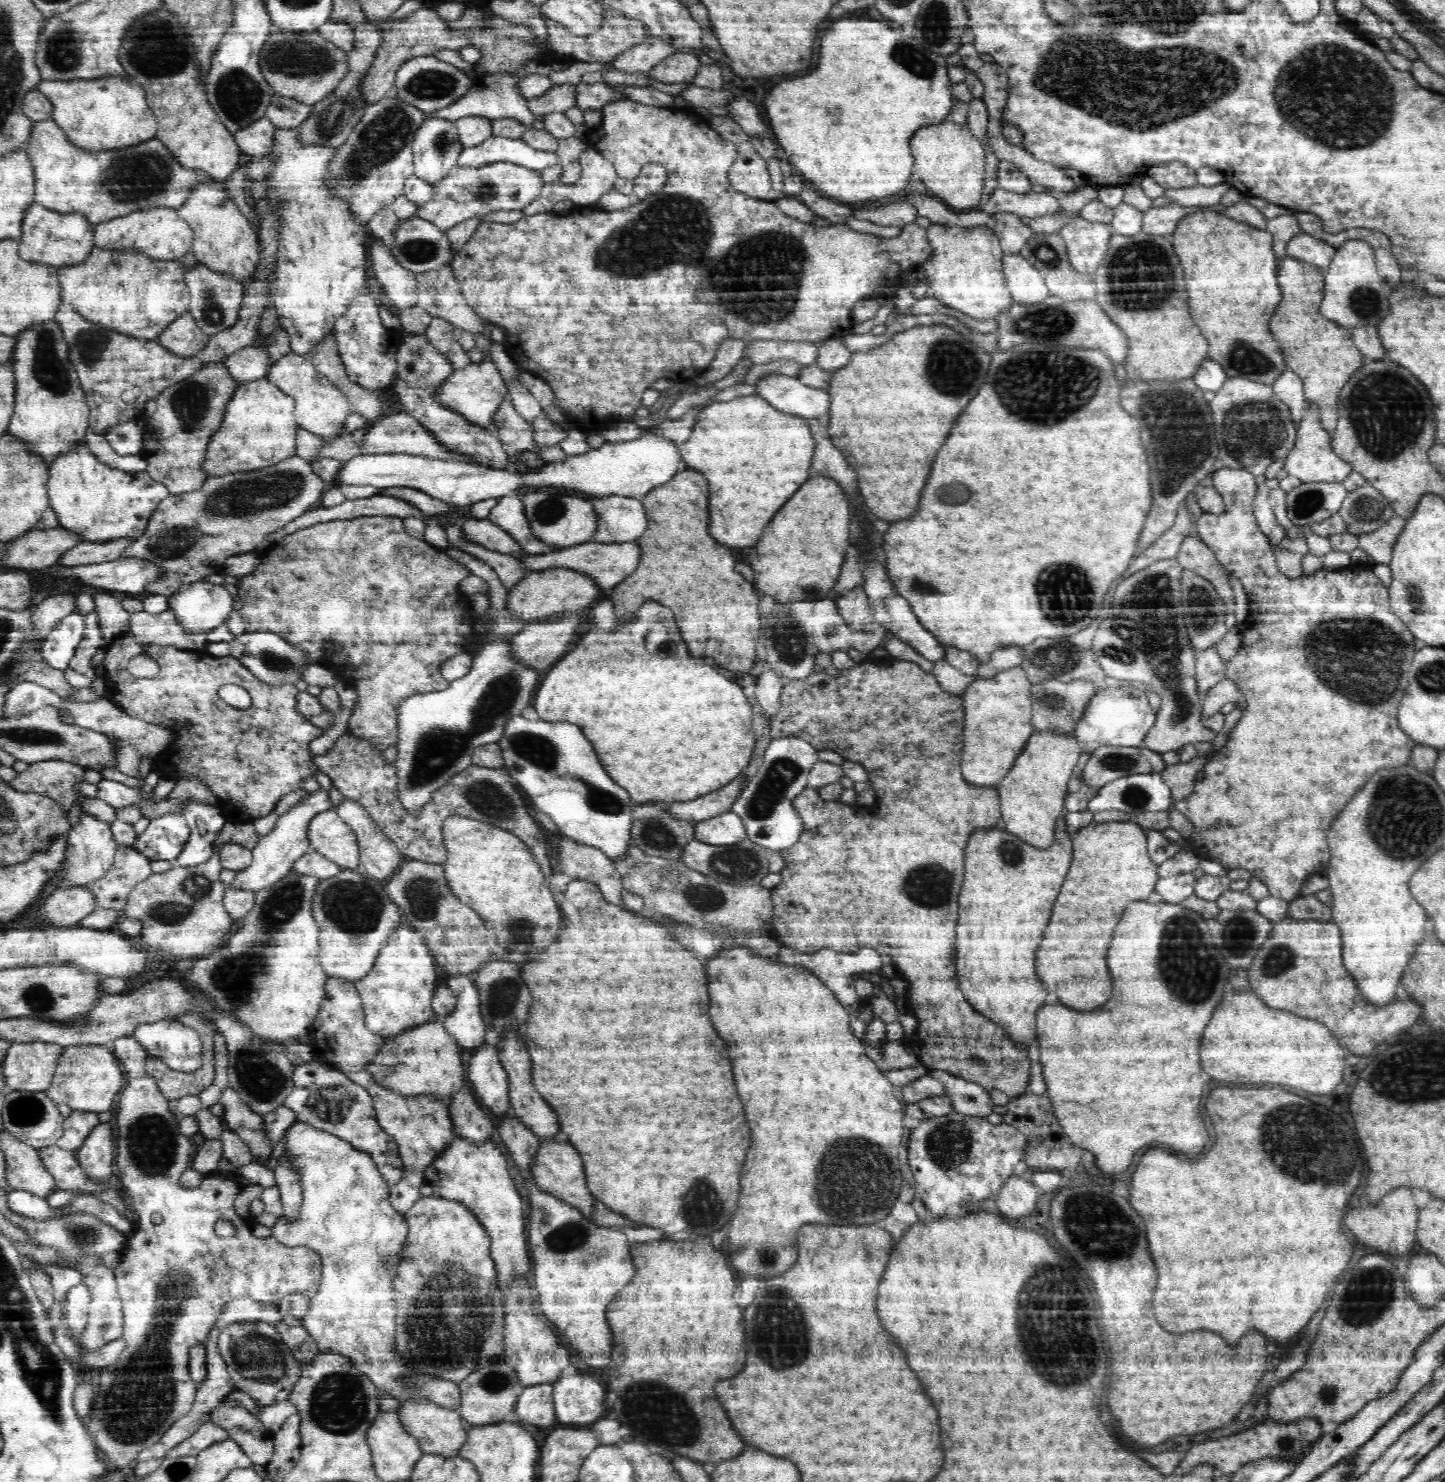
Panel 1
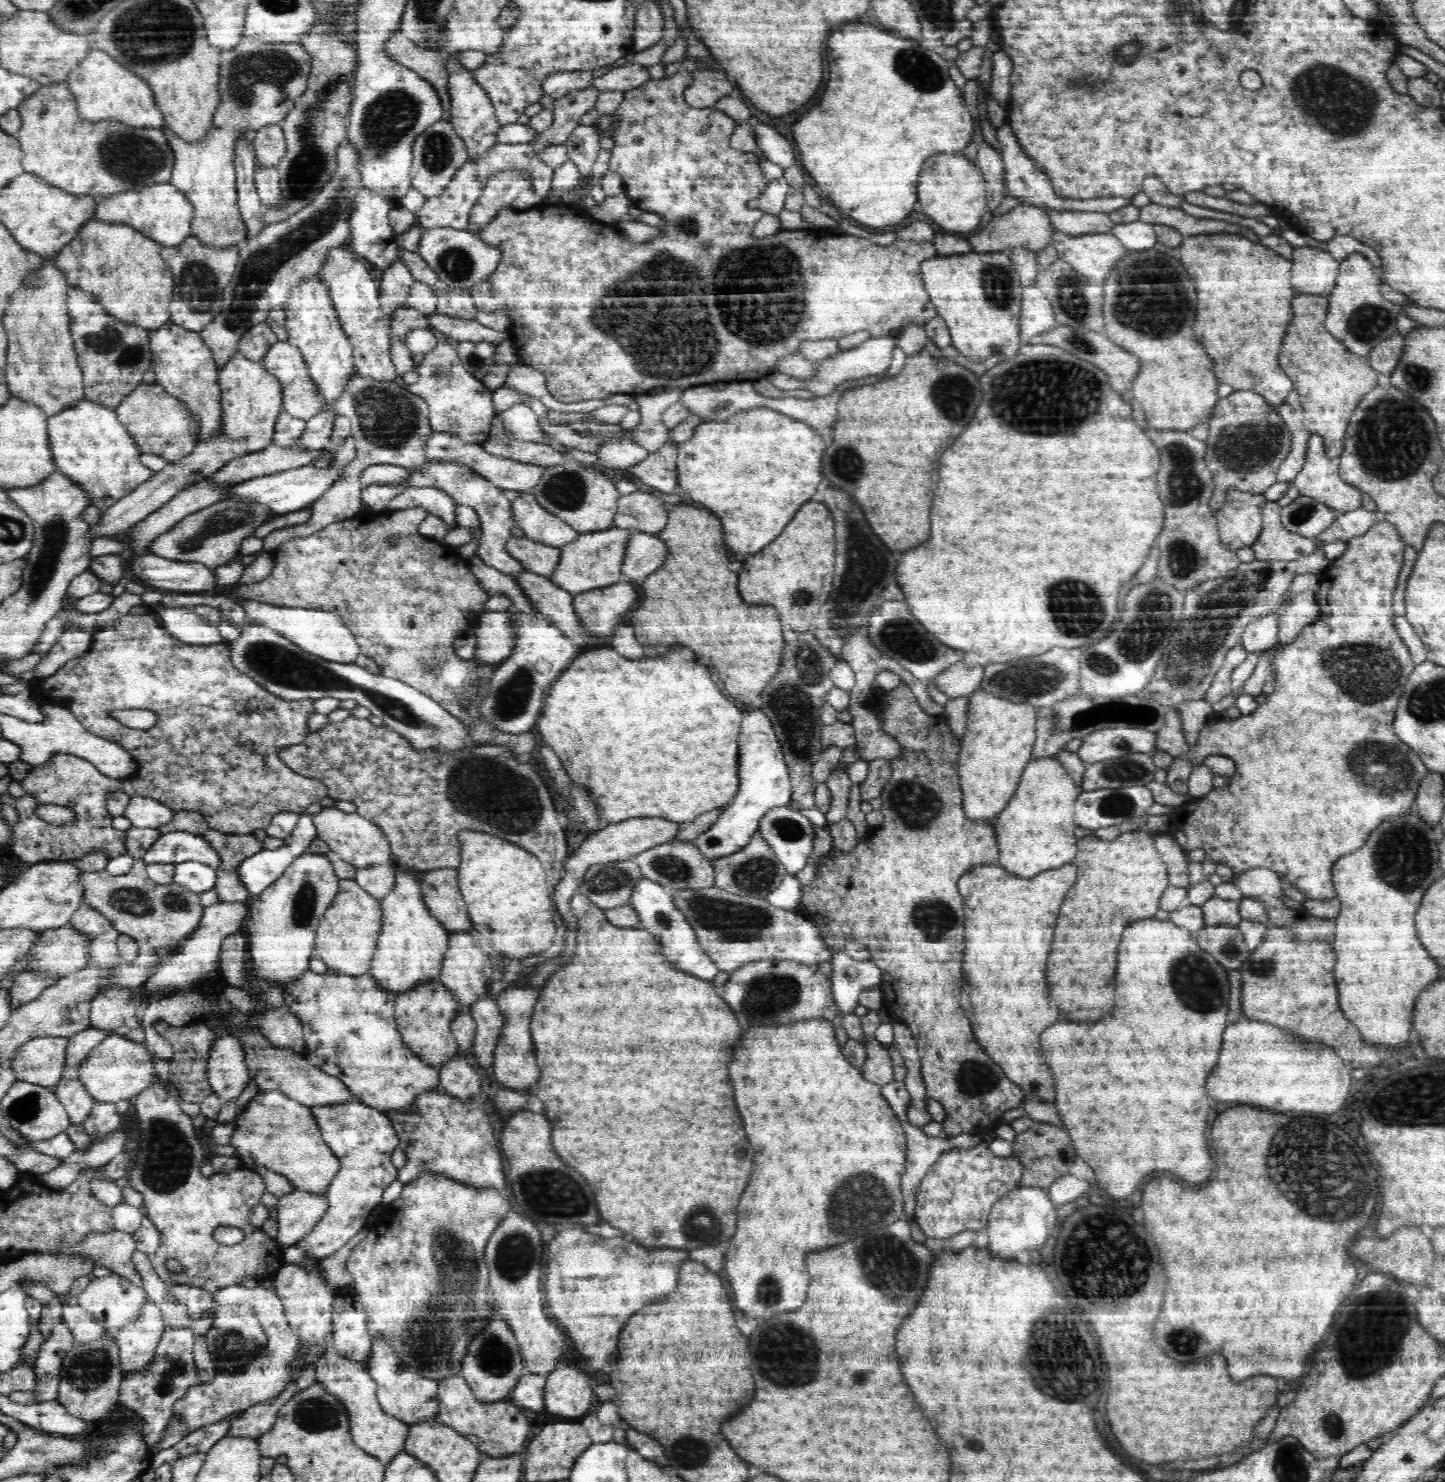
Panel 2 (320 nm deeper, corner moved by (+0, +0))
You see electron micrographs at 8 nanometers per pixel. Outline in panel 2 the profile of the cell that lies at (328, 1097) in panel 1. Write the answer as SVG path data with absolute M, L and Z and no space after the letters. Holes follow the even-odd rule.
M362 1102L312 1107L311 1112L327 1147L339 1158L340 1170L330 1184L326 1214L322 1214L314 1228L293 1246L313 1258L321 1259L338 1252L368 1224L368 1216L381 1204L386 1186L397 1180L397 1168L390 1157L399 1140L384 1112Z

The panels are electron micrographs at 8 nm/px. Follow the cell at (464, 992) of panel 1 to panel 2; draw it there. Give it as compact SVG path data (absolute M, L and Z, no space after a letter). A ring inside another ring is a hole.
M468 932L449 934L448 948L442 963L439 982L455 996L463 1010L474 1006L488 995L492 980L492 964L488 953L476 947L476 940Z

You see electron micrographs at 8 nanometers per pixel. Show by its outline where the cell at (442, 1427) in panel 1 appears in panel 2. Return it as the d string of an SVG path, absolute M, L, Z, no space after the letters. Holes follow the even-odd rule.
M372 1337L370 1356L366 1365L370 1376L378 1384L377 1399L386 1414L410 1425L436 1420L439 1411L438 1381L419 1375L406 1367L383 1338Z

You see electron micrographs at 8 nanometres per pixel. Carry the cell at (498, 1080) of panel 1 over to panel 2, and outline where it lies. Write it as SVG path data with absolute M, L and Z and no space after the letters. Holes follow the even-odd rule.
M486 995L480 1002L470 1006L467 1010L475 1022L474 1056L482 1068L492 1066L494 1054L503 1028L502 1013L497 1000Z

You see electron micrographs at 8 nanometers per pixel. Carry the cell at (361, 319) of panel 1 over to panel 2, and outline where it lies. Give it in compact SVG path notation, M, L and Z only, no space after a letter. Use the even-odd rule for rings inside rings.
M336 248L330 250L318 273L328 285L342 330L351 342L356 373L374 380L395 381L397 372L390 354L390 322L386 322L386 314L380 310L380 283L370 276L366 260L349 248Z

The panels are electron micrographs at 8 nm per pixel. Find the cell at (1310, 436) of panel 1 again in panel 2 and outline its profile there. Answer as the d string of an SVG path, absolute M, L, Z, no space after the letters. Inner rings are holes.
M1311 432L1307 444L1307 453L1303 468L1295 476L1293 483L1299 490L1301 496L1313 498L1337 512L1337 516L1346 514L1350 510L1356 510L1362 506L1363 492L1356 485L1349 484L1341 479L1339 475L1339 459L1329 457L1323 443L1323 438L1316 432Z

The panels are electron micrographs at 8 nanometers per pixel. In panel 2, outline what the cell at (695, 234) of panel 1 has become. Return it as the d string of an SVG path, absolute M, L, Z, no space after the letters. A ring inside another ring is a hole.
M682 67L671 68L667 76L661 80L651 79L645 84L638 85L637 88L626 90L620 107L614 108L612 115L602 116L597 121L597 125L603 131L618 124L619 127L611 135L615 146L611 151L609 170L620 174L623 178L625 193L632 201L632 206L659 214L663 219L665 224L656 238L644 244L634 244L619 234L619 231L611 224L596 221L590 214L582 212L581 208L564 202L552 203L546 209L530 208L518 211L512 207L501 208L496 213L496 218L486 228L477 232L482 242L496 247L499 252L498 268L490 275L490 278L469 289L477 310L484 313L506 310L511 322L507 334L517 352L519 363L544 374L550 394L564 404L582 400L604 400L613 394L646 395L657 386L687 389L701 385L710 386L718 382L752 382L776 370L777 362L788 354L795 354L802 341L824 338L837 340L858 330L868 332L871 337L897 336L904 326L908 324L925 326L926 322L930 322L937 315L936 307L930 300L929 293L926 292L921 273L922 261L938 255L933 243L912 242L897 238L888 246L878 246L865 238L834 234L830 230L816 228L780 230L772 236L752 238L751 232L754 226L764 216L761 210L753 207L752 200L762 194L770 180L764 175L754 153L738 151L730 146L730 136L737 127L737 123L728 114L714 107L691 108L685 102L685 91L692 82L690 72ZM706 294L716 294L712 296L712 304L716 304L720 312L706 312ZM706 334L710 334L716 340L716 344L704 344Z

